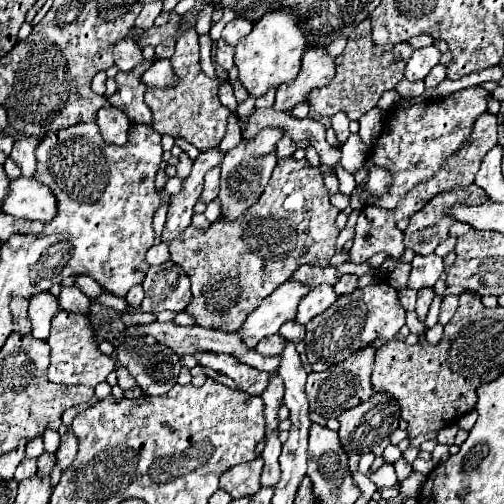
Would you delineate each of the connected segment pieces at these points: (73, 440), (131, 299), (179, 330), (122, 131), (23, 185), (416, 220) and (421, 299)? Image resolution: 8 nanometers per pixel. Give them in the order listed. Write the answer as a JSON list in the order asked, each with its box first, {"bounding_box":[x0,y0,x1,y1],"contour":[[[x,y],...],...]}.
[{"bounding_box":[57,427,77,471],"contour":[[[69,427],[69,431],[65,435],[61,435],[61,443],[57,449],[57,465],[65,471],[73,463],[75,455],[77,455],[77,437],[75,437],[73,429]]]},{"bounding_box":[127,285,145,309],"contour":[[[135,285],[135,287],[127,293],[127,305],[129,305],[131,309],[139,309],[139,307],[141,307],[143,297],[145,297],[143,287],[141,287],[141,285]]]},{"bounding_box":[137,321,281,373],"contour":[[[171,321],[167,323],[151,323],[151,325],[139,325],[137,327],[139,333],[149,333],[153,335],[157,341],[163,341],[167,347],[171,347],[177,355],[193,355],[197,353],[197,349],[201,351],[209,351],[209,353],[229,353],[231,357],[239,359],[241,363],[247,363],[247,365],[253,365],[255,369],[259,371],[267,371],[267,373],[275,373],[277,371],[277,365],[281,361],[281,357],[265,357],[265,355],[259,355],[255,349],[249,349],[241,337],[235,337],[235,333],[223,333],[219,329],[205,329],[205,327],[179,327]]]},{"bounding_box":[97,105,131,145],"contour":[[[113,105],[99,109],[97,123],[101,127],[103,139],[109,141],[111,145],[125,145],[127,143],[131,121],[129,121],[129,117],[125,117],[125,113],[121,113],[121,109],[117,109]]]},{"bounding_box":[1,177,57,221],"contour":[[[19,177],[9,183],[9,193],[1,203],[1,211],[13,217],[51,221],[57,211],[53,193],[33,177]]]},{"bounding_box":[403,185,487,255],"contour":[[[477,185],[463,187],[461,191],[439,193],[439,195],[433,197],[421,211],[417,211],[417,213],[413,215],[411,223],[409,223],[407,229],[403,231],[403,235],[405,235],[405,239],[403,239],[405,247],[413,249],[415,255],[429,255],[429,253],[433,253],[435,247],[437,247],[441,241],[445,241],[445,239],[449,237],[449,227],[451,227],[453,219],[451,219],[449,215],[445,215],[447,209],[453,207],[453,205],[457,205],[457,203],[463,203],[463,205],[479,205],[479,203],[483,203],[483,201],[487,201],[487,195],[485,195],[485,191],[479,189]]]},{"bounding_box":[415,289,433,323],"contour":[[[421,289],[421,291],[417,291],[417,307],[415,307],[415,313],[419,315],[419,319],[421,319],[421,323],[425,323],[425,317],[427,317],[427,311],[429,311],[429,305],[431,305],[431,301],[433,301],[433,289]]]}]

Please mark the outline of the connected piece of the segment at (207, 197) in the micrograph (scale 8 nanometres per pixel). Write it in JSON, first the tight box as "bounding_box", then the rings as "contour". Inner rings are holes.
{"bounding_box":[201,165,221,203],"contour":[[[219,165],[205,175],[205,189],[201,193],[203,201],[209,203],[209,201],[213,201],[217,197],[217,193],[219,193],[219,177],[221,177],[221,167]]]}

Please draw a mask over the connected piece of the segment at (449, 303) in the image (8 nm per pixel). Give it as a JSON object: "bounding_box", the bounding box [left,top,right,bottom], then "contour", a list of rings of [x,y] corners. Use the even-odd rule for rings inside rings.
{"bounding_box":[439,295,457,325],"contour":[[[447,295],[443,299],[443,305],[441,305],[441,313],[439,313],[439,323],[445,325],[457,311],[457,295]]]}

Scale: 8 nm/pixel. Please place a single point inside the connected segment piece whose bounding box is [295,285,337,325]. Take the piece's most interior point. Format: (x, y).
(322, 297)

